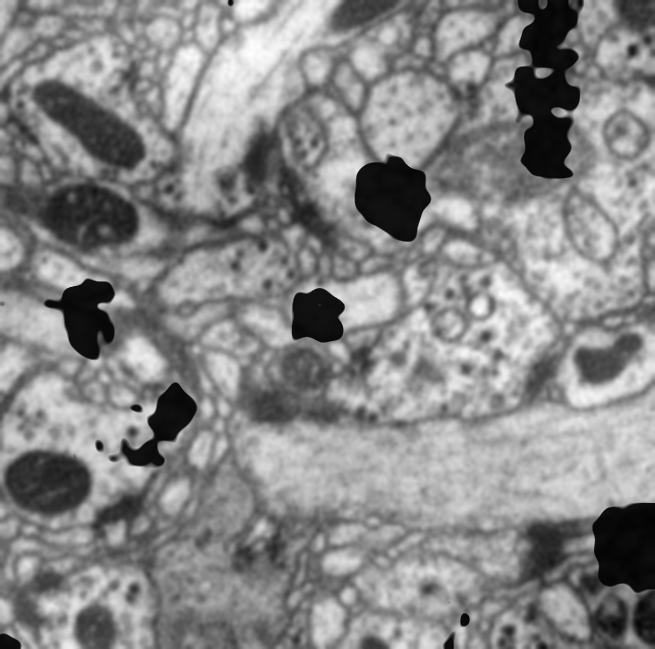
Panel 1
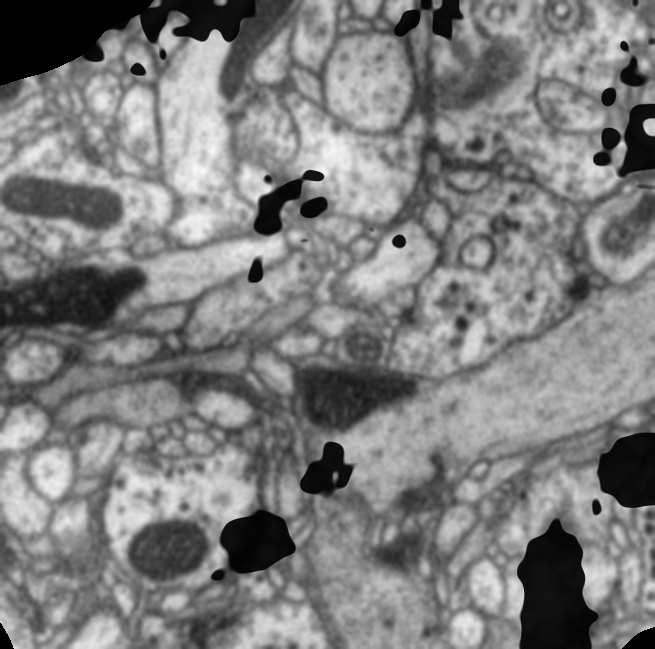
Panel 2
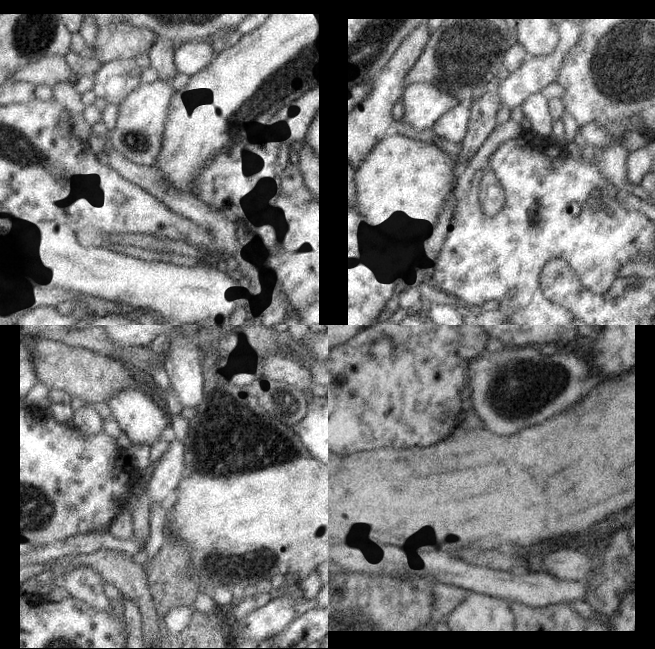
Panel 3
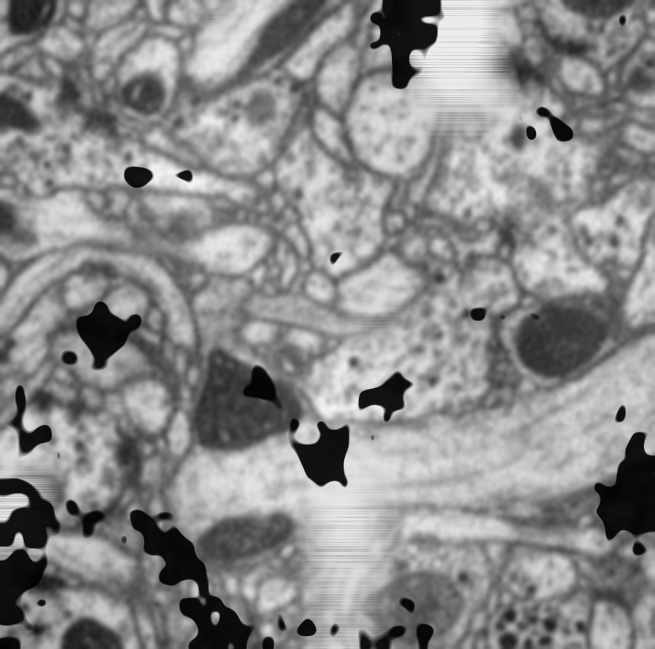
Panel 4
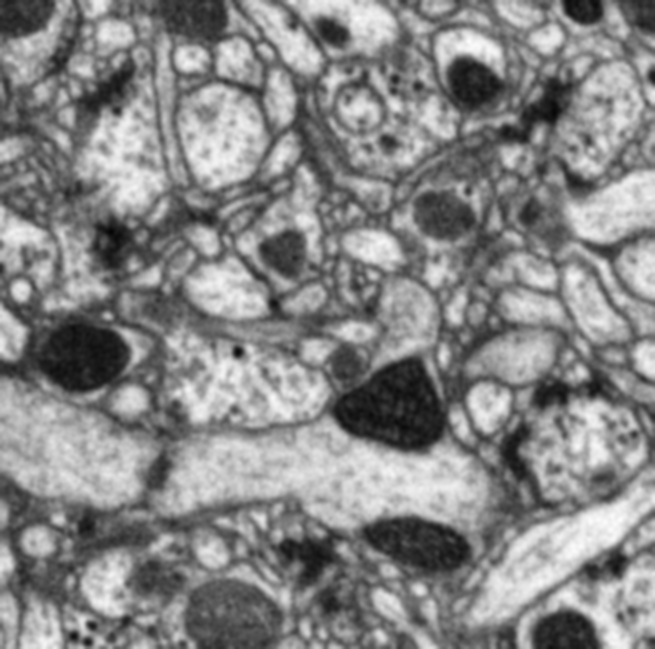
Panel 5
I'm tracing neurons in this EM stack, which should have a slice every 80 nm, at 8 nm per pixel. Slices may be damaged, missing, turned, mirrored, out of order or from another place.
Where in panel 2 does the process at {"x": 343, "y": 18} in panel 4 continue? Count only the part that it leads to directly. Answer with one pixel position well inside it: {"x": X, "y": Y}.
{"x": 269, "y": 68}

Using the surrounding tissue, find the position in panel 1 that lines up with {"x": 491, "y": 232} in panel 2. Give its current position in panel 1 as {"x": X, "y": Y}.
{"x": 468, "y": 309}

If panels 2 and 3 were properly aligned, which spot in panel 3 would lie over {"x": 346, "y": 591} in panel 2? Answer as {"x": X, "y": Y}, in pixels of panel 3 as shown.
{"x": 166, "y": 619}

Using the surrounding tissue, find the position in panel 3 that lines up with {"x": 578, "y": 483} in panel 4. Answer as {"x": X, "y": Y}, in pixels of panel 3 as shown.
{"x": 521, "y": 530}

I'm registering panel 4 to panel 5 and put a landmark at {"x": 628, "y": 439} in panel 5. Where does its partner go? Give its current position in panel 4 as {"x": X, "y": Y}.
{"x": 11, "y": 454}

